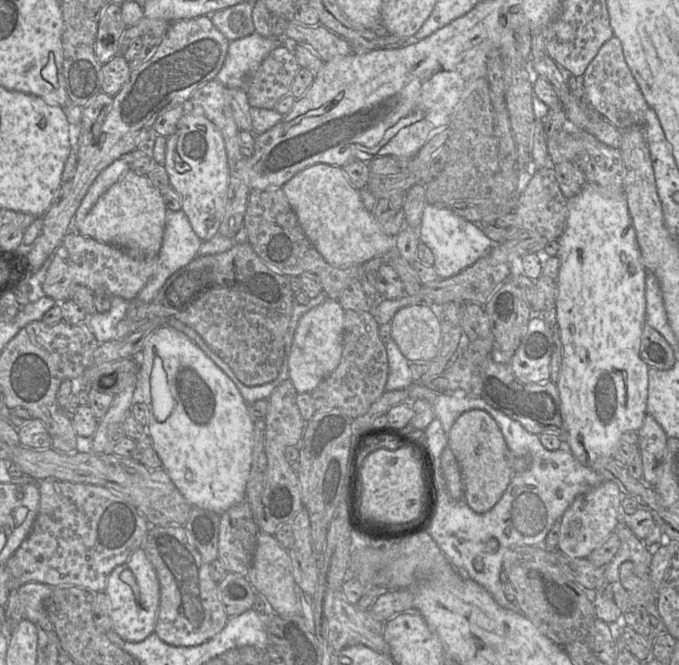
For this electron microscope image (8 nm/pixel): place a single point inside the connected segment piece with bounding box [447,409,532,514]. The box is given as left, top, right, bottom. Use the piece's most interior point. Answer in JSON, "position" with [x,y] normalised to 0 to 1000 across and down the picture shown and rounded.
{"position":[716,698]}

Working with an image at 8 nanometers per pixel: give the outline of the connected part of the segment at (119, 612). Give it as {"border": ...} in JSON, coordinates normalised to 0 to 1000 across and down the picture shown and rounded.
{"border":[[[209,823],[200,826],[186,845],[168,854],[159,866],[155,892],[161,898],[165,946],[189,965],[206,965],[228,950],[236,907],[234,874]]]}

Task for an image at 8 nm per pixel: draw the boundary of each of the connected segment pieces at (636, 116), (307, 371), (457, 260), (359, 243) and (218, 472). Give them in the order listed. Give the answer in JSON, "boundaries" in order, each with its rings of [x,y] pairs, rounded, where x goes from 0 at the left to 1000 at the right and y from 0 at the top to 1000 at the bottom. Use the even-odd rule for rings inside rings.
{"boundaries":[[[[907,54],[885,69],[860,108],[857,126],[862,150],[888,177],[915,197],[943,191],[950,198],[950,173],[957,161],[920,93],[916,66]]],[[[482,448],[440,481],[426,535],[426,570],[439,592],[458,591],[498,552],[505,528],[508,468],[498,451]]],[[[626,308],[616,347],[619,364],[629,368],[639,383],[638,400],[647,420],[676,412],[729,368],[701,335],[685,331],[661,313],[648,308]]],[[[468,245],[434,262],[417,281],[439,334],[464,374],[487,400],[513,403],[582,376],[582,356],[564,349],[548,319],[542,317],[504,251]]],[[[237,490],[215,513],[205,534],[203,573],[194,598],[194,609],[214,606],[219,618],[216,653],[225,662],[227,677],[240,696],[240,705],[283,762],[293,762],[328,773],[337,764],[362,749],[362,732],[371,699],[376,636],[367,623],[365,608],[343,573],[287,517],[275,504],[249,490]]]]}

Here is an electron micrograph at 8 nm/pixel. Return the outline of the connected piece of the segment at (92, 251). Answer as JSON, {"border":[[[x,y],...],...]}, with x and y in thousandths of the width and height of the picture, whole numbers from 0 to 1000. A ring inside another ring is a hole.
{"border":[[[103,346],[75,386],[75,397],[62,427],[62,439],[85,457],[106,448],[109,430],[121,429],[137,439],[143,435],[153,435],[165,445],[191,453],[202,448],[205,439],[227,412],[230,402],[231,386],[206,388],[175,371],[125,356],[113,346]]]}

